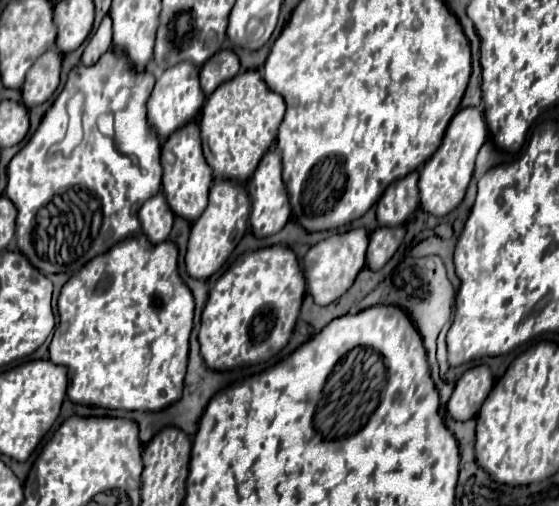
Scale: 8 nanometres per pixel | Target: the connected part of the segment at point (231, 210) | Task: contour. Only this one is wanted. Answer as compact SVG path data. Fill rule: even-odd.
M215 180L213 182L213 186L209 190L207 208L191 224L191 236L189 236L189 244L187 244L187 256L185 256L189 276L209 278L223 266L223 262L227 260L227 256L233 252L233 248L237 246L237 242L241 240L241 236L247 230L249 210L251 210L249 194L241 184L235 184L233 180Z

